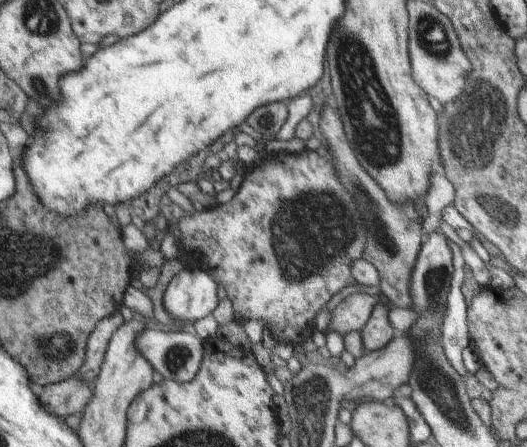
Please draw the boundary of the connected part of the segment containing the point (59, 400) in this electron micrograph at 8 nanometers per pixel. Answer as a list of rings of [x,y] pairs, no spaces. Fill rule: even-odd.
[[[75,375],[66,381],[46,386],[38,399],[46,403],[46,411],[54,411],[58,417],[70,417],[82,413],[93,396],[93,386],[85,384]]]

